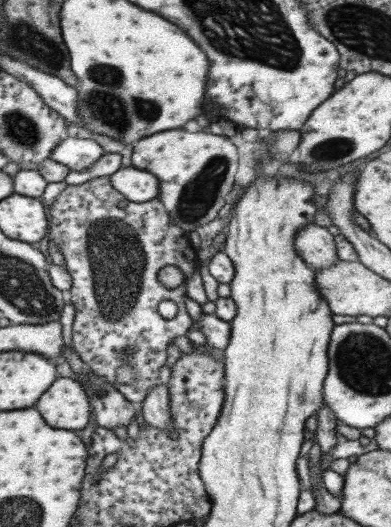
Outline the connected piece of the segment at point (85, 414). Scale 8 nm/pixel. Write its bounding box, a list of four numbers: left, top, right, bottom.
[35,377,93,432]

